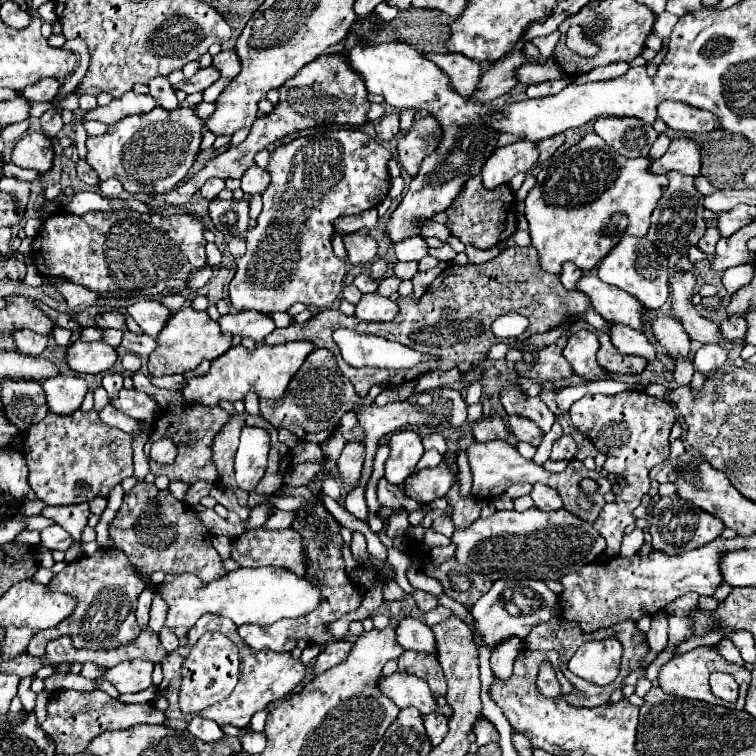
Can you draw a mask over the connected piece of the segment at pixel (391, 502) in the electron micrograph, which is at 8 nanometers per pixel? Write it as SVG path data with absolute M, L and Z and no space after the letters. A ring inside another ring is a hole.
M384 478L378 480L378 500L380 500L382 506L388 506L392 510L404 508L408 512L414 512L414 510L422 508L422 504L416 502L416 500L412 500L412 498L408 498L400 486L392 486Z

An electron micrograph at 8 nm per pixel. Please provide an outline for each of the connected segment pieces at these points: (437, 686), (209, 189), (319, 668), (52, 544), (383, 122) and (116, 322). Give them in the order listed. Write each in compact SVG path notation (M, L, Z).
M404 650L402 656L398 658L398 670L426 680L432 690L432 696L446 696L446 692L448 692L446 678L440 668L436 652L432 652L432 656L428 656L428 652Z
M212 178L212 180L208 180L208 182L200 188L200 194L202 194L206 200L214 200L222 190L224 190L224 180Z
M332 640L332 642L328 642L328 644L322 648L320 656L316 658L314 672L316 672L316 674L322 674L322 672L330 670L332 666L344 662L344 660L348 658L350 650L352 650L352 642L348 642L348 640Z
M48 526L42 530L42 546L44 548L50 548L50 550L62 550L66 552L70 546L72 546L72 536L60 528L60 526Z
M390 112L390 114L384 114L378 122L376 122L376 136L380 140L392 140L398 132L400 132L400 118L398 114Z
M108 312L96 316L96 322L100 328L116 328L116 330L128 330L126 328L126 316L122 312Z

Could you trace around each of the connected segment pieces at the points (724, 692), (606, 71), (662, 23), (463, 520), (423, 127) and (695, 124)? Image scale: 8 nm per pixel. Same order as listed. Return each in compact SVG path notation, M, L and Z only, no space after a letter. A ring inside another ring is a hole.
M712 672L710 686L712 686L712 692L718 698L722 698L724 702L736 702L736 698L738 698L738 684L736 684L736 680L734 680L732 674Z
M615 62L606 66L596 67L586 74L574 77L573 82L584 84L592 81L602 81L619 77L627 72L630 64L627 62Z
M666 11L656 16L653 32L662 40L662 45L669 43L671 30L676 25L676 22L678 22L678 17Z
M458 480L454 484L454 488L446 494L446 500L454 506L454 514L452 514L452 522L454 522L454 528L456 530L464 530L468 526L472 526L478 516L480 516L480 508L482 508L482 502L474 496L468 496L468 498L462 498L458 494Z
M422 116L398 140L398 146L396 146L398 148L398 160L400 160L402 168L410 176L416 176L422 160L436 150L440 138L434 132L442 132L442 128L436 122L436 118Z
M672 100L662 102L658 106L658 116L666 122L668 128L680 132L712 132L720 128L712 112L692 108L684 102L672 102Z

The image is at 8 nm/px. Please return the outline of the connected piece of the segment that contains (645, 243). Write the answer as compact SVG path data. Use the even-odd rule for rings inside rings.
M624 236L612 252L600 262L598 266L598 278L606 284L612 284L616 288L622 288L624 292L636 296L642 304L648 308L662 308L666 300L670 298L670 286L668 286L668 258L656 250L656 246L646 238L634 238Z

